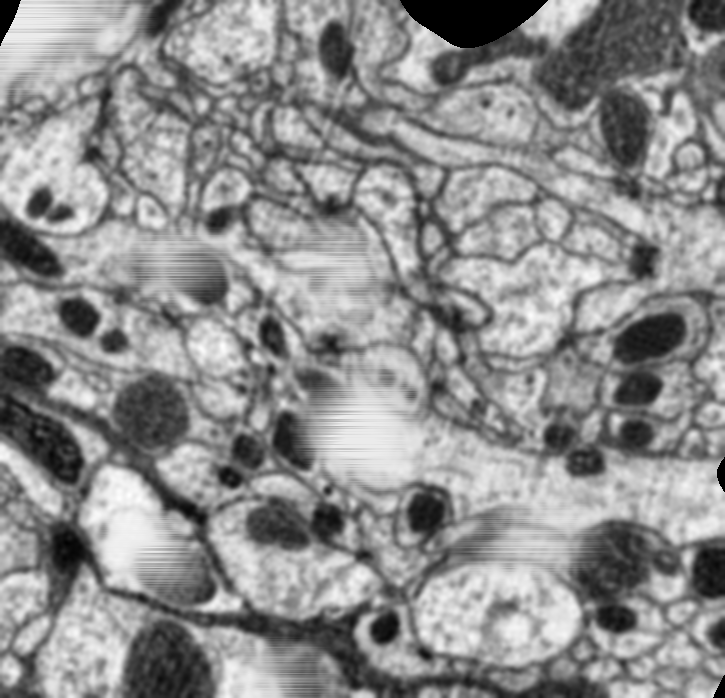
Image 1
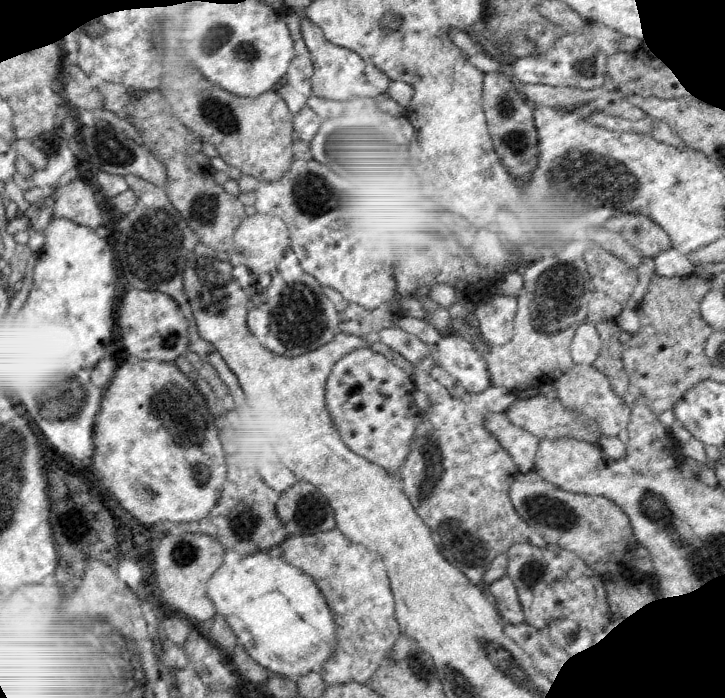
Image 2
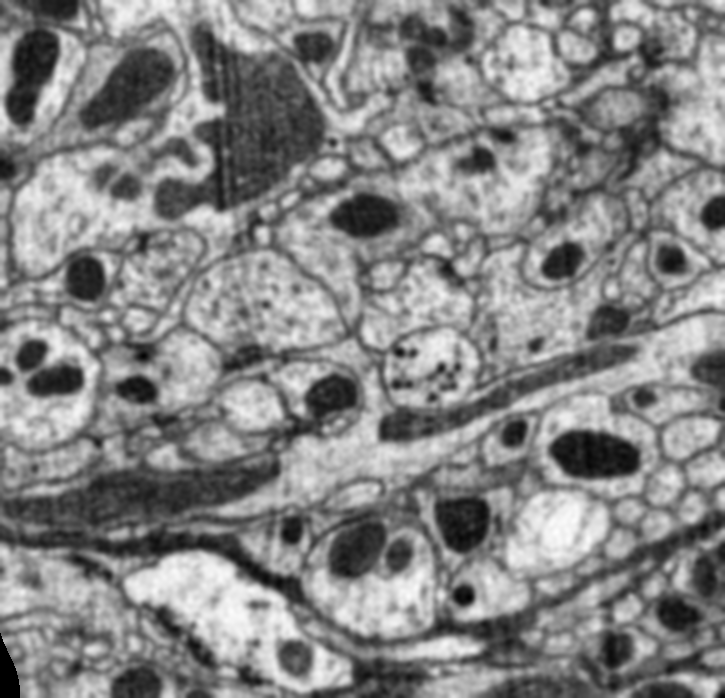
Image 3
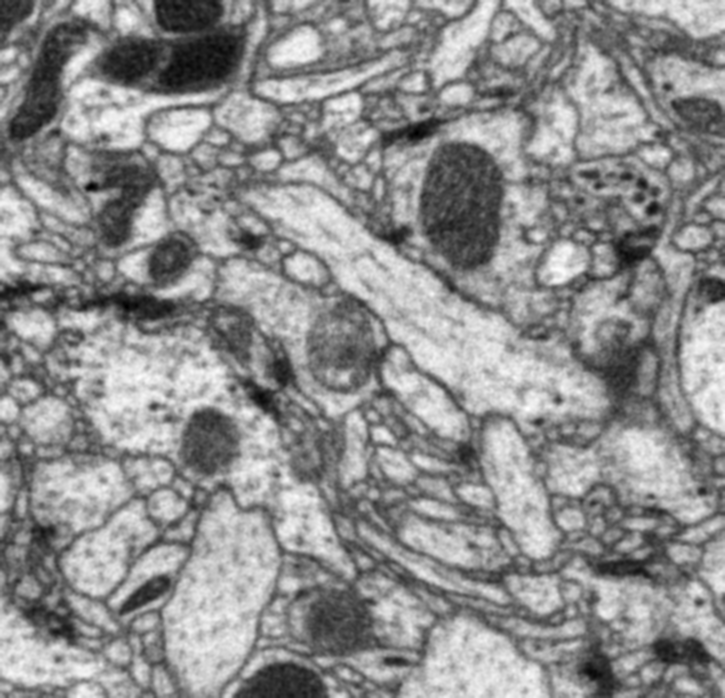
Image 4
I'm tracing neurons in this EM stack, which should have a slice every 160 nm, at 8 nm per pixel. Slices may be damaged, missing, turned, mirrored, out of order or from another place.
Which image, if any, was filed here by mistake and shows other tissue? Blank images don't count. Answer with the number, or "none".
4

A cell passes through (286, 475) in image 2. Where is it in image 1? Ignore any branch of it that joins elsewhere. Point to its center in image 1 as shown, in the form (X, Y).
(325, 391)

